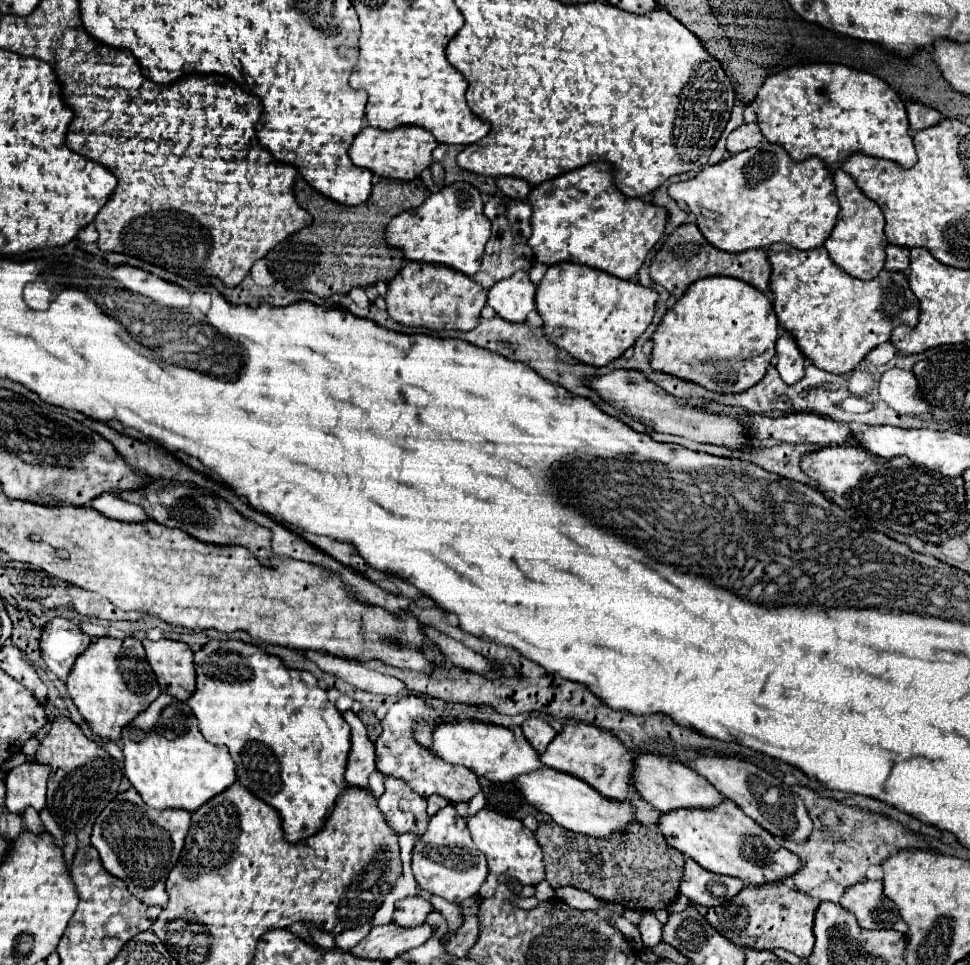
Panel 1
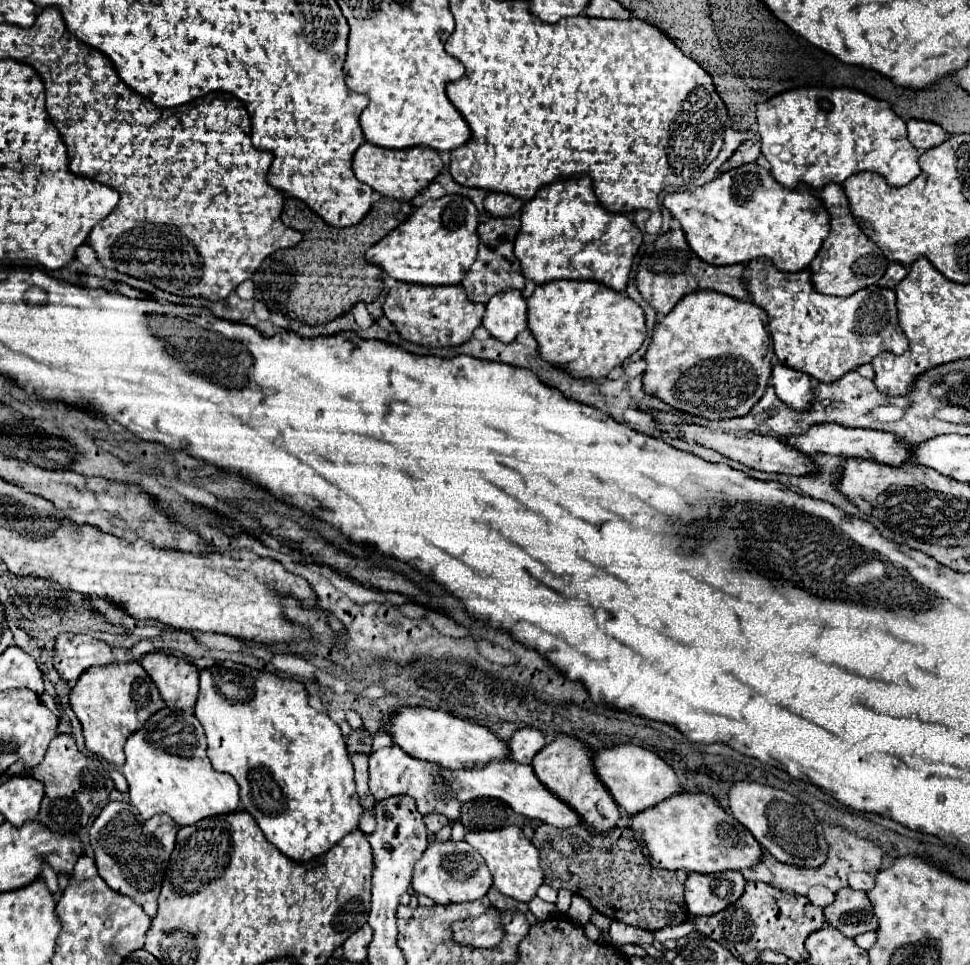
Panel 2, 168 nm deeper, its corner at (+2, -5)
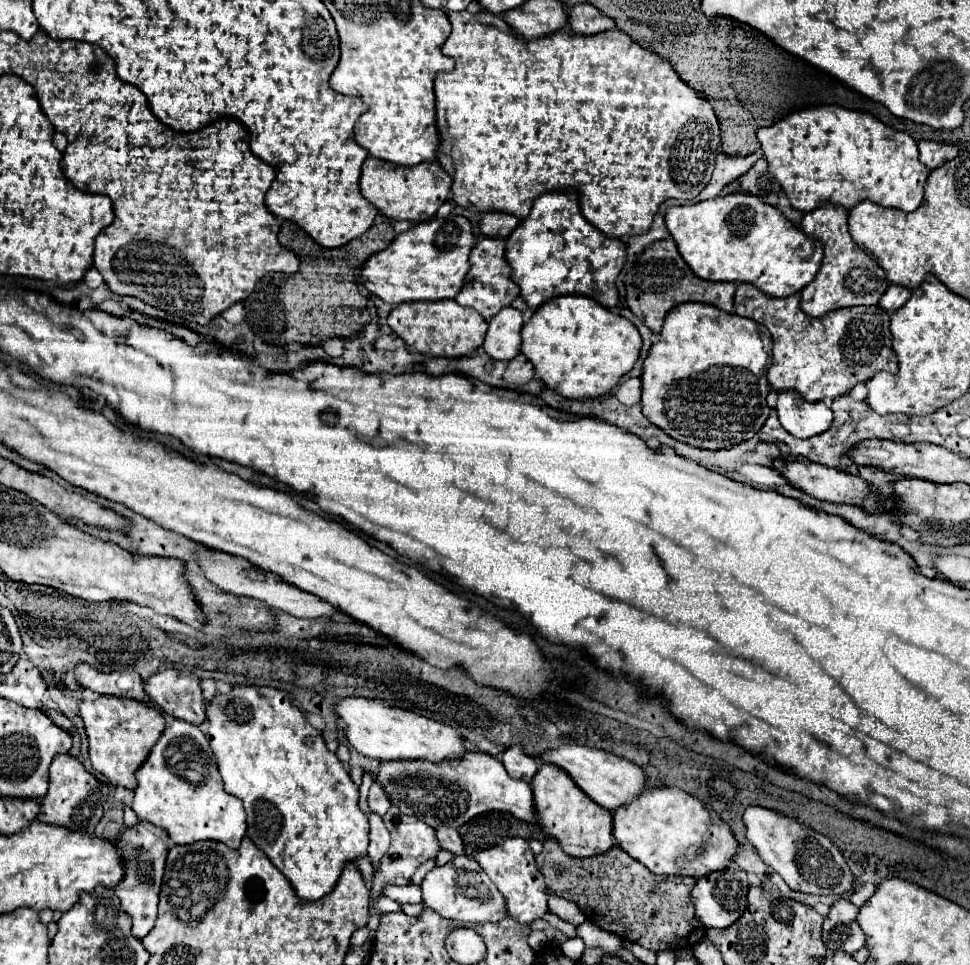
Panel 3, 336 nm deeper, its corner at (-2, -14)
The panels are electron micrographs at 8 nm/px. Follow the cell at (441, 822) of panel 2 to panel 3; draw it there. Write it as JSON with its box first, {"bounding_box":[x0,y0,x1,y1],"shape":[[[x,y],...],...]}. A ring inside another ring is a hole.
{"bounding_box":[436,827,464,855],"shape":[[[438,827],[438,829],[436,829],[436,837],[438,837],[442,849],[452,851],[454,855],[462,855],[462,853],[464,853],[464,845],[462,845],[462,839],[460,839],[460,835],[458,835],[456,829]]]}

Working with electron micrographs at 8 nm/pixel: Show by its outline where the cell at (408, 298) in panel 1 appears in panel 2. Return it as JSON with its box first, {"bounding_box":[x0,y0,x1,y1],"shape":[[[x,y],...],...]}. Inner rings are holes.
{"bounding_box":[382,282,484,348],"shape":[[[396,282],[382,308],[384,316],[394,324],[404,340],[430,348],[460,346],[468,342],[484,316],[484,306],[468,300],[462,286],[416,286]]]}

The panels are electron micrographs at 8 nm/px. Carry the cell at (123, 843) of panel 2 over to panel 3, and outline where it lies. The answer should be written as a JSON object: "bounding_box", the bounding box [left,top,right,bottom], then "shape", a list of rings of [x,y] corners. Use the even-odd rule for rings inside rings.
{"bounding_box":[114,823,170,939],"shape":[[[138,823],[134,827],[124,827],[120,831],[120,837],[114,841],[114,849],[118,857],[122,859],[124,867],[124,877],[122,883],[114,887],[114,895],[120,897],[122,909],[132,915],[132,931],[140,939],[148,935],[156,923],[156,907],[158,907],[158,893],[162,885],[162,875],[164,875],[164,865],[170,849],[170,839],[168,833],[154,827],[154,825],[144,825]]]}

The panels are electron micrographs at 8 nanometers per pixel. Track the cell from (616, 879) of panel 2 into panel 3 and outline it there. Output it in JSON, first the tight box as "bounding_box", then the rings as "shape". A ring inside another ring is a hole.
{"bounding_box":[560,845,706,949],"shape":[[[620,845],[608,853],[584,859],[584,875],[574,875],[574,865],[566,865],[568,873],[560,875],[562,897],[576,901],[582,913],[598,927],[616,933],[618,937],[640,943],[646,949],[680,949],[698,943],[706,927],[694,917],[690,891],[696,877],[658,877],[642,863],[632,859]]]}

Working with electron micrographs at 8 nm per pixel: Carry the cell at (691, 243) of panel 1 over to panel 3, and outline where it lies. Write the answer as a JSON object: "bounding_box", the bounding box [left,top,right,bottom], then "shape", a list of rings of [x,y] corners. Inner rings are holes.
{"bounding_box":[624,239,736,333],"shape":[[[674,239],[656,241],[638,257],[634,267],[626,273],[624,279],[626,285],[626,303],[632,309],[636,317],[640,317],[654,333],[658,333],[664,325],[666,313],[686,301],[698,301],[714,305],[726,313],[734,313],[734,291],[736,283],[714,283],[700,279],[694,275],[694,271],[688,267],[688,263],[682,259],[678,247],[674,245]]]}

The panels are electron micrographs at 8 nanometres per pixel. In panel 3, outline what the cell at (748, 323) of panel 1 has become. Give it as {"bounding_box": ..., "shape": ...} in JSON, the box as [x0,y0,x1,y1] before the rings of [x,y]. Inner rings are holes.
{"bounding_box":[640,303,770,449],"shape":[[[682,303],[666,315],[666,323],[660,331],[660,339],[652,345],[652,349],[650,349],[650,353],[644,361],[644,369],[642,369],[642,377],[640,377],[642,379],[642,413],[650,419],[650,423],[664,429],[670,437],[684,441],[692,447],[700,447],[700,449],[732,447],[736,443],[742,443],[742,441],[754,437],[770,415],[770,407],[766,405],[766,395],[770,391],[770,385],[768,385],[768,379],[766,379],[766,369],[768,369],[768,353],[764,349],[762,329],[756,321],[752,321],[748,317],[740,317],[740,315],[730,315],[722,309],[718,309],[714,305],[706,305],[706,303]]]}

